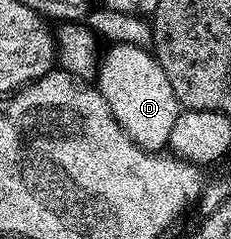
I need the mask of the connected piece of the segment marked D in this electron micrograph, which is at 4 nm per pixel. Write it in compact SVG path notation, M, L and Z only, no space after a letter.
M112 43L109 51L105 50L100 57L100 65L94 80L102 97L106 97L106 105L110 105L110 113L122 125L122 129L142 148L143 151L160 153L168 147L170 129L174 129L174 121L182 110L174 97L174 89L170 89L170 80L162 73L162 65L158 65L155 55L146 47L129 43Z

